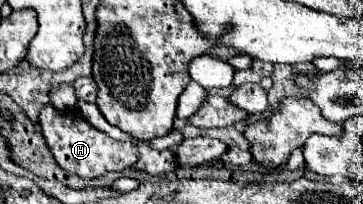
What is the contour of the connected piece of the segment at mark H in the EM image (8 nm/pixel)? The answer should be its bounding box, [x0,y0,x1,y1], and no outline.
[38,104,138,178]

